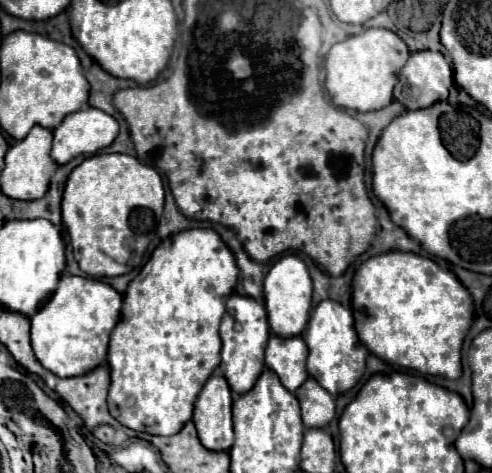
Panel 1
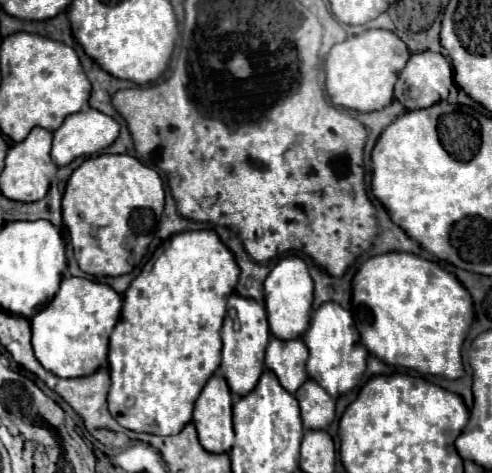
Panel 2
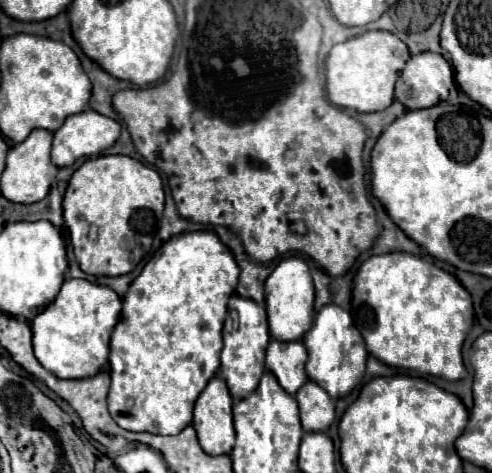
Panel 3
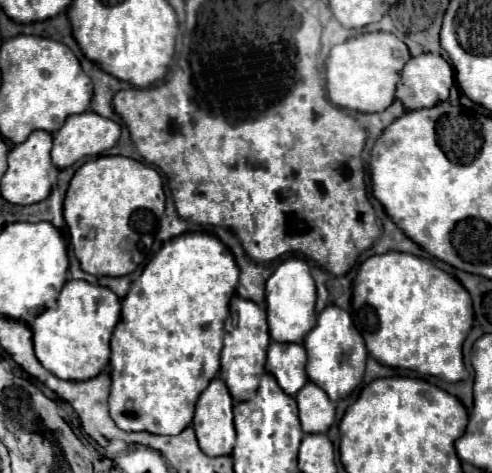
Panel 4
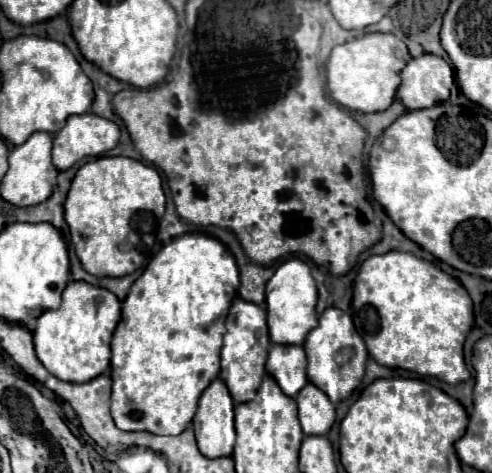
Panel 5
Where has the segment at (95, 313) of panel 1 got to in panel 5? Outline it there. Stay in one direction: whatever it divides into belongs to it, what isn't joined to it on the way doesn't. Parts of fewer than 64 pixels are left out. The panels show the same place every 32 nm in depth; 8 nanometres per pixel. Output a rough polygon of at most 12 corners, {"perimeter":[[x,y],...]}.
{"perimeter":[[72,280],[34,328],[56,378],[88,382],[110,366],[120,300]]}

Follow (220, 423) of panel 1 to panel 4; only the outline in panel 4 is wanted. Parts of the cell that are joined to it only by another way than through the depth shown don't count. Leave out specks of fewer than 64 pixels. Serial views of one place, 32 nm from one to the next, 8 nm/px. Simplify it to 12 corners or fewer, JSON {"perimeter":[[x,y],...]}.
{"perimeter":[[214,378],[196,402],[192,420],[208,456],[234,448],[232,396]]}

